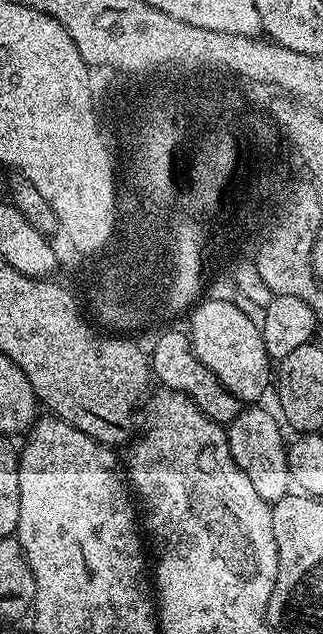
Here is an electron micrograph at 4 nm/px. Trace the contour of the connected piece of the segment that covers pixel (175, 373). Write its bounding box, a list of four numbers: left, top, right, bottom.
[150,330,242,425]

